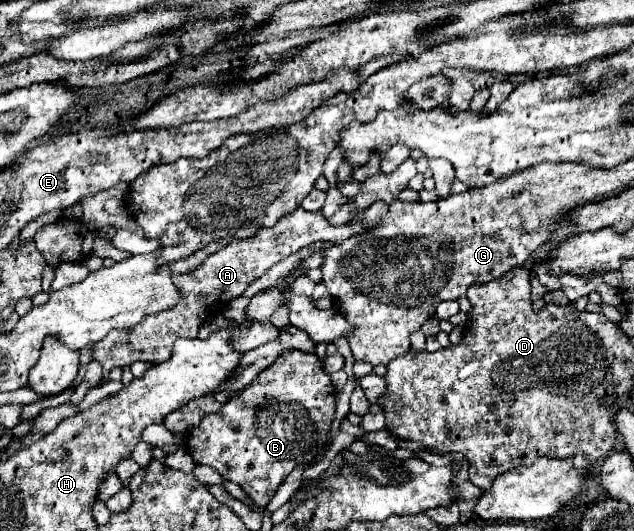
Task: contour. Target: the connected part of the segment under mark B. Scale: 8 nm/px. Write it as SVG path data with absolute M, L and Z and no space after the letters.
M288 350L284 352L284 356L280 356L280 360L276 360L276 364L260 372L260 376L256 376L256 380L248 384L248 388L232 396L218 412L206 414L200 424L188 432L186 450L196 464L212 466L222 478L236 482L256 506L264 508L276 494L278 486L298 464L306 464L320 454L334 422L334 412L336 390L330 382L330 376L320 368L318 356Z

